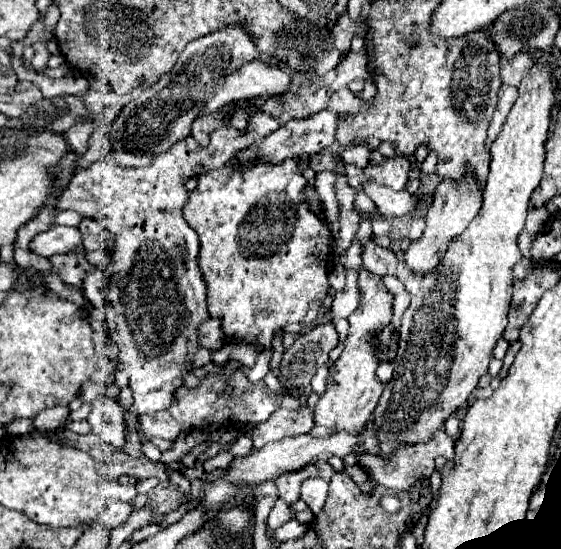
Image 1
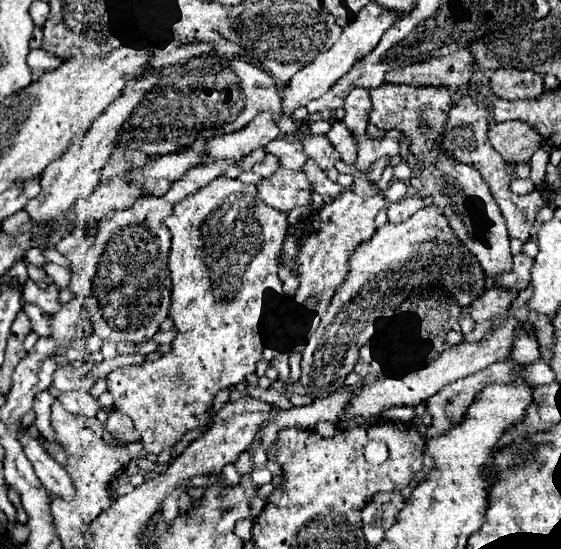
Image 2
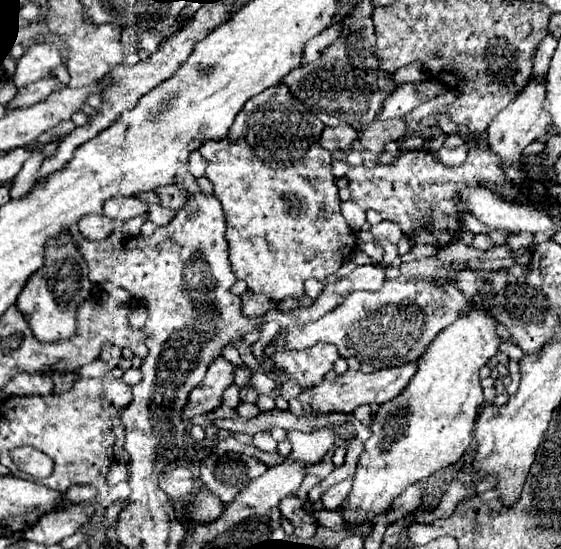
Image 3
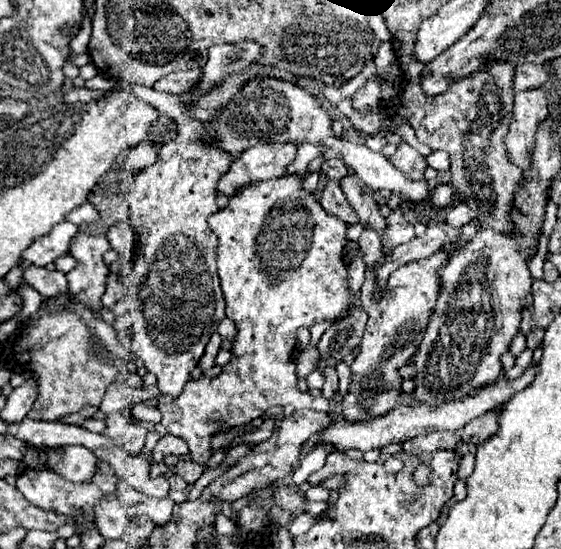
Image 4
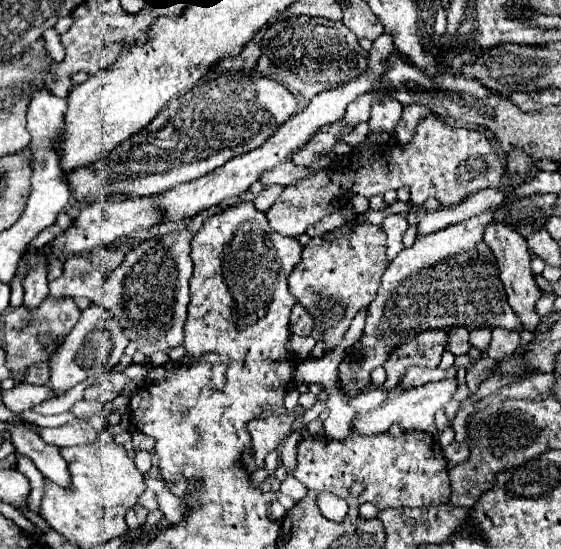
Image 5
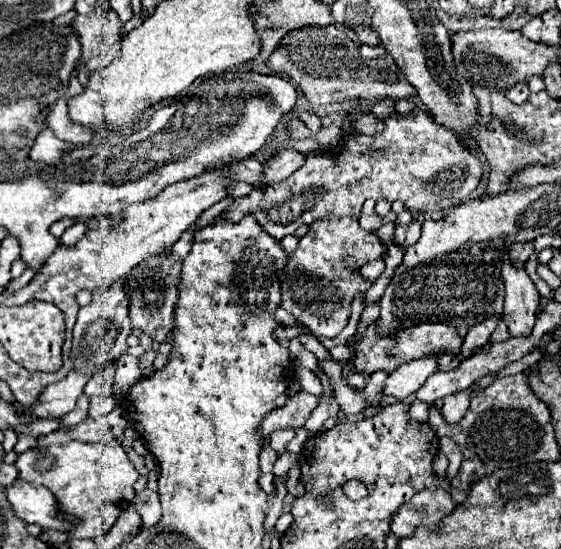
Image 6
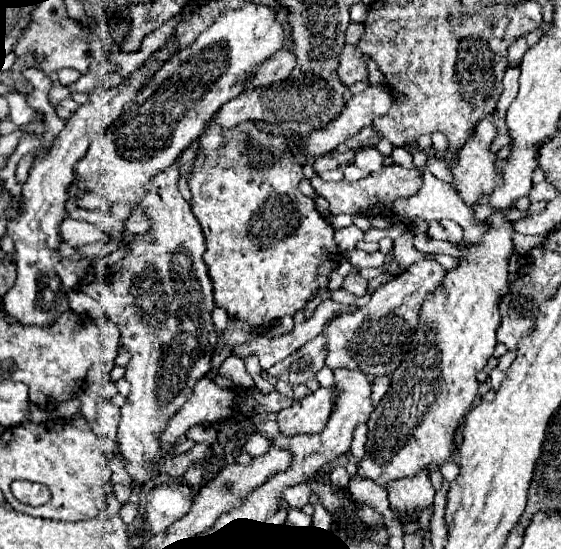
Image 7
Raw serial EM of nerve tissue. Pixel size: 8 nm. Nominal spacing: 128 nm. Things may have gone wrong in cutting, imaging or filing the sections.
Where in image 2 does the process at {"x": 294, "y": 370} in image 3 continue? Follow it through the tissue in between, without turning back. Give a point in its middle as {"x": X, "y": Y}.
{"x": 323, "y": 264}

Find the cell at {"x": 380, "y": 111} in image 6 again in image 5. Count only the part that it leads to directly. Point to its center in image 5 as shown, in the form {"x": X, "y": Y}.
{"x": 385, "y": 115}

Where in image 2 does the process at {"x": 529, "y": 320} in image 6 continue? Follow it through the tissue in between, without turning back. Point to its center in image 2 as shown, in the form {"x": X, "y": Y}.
{"x": 461, "y": 191}

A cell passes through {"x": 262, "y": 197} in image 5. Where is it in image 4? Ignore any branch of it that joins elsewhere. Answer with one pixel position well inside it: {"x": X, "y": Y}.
{"x": 335, "y": 170}

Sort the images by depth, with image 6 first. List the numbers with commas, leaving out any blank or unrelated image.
6, 5, 2, 4, 1, 7, 3

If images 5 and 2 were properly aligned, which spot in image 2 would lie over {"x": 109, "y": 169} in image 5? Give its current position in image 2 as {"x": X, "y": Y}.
{"x": 87, "y": 149}

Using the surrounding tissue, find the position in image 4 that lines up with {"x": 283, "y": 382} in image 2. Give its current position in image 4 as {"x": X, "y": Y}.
{"x": 329, "y": 400}

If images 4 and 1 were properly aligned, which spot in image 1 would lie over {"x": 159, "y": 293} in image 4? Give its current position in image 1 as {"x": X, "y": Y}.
{"x": 134, "y": 297}

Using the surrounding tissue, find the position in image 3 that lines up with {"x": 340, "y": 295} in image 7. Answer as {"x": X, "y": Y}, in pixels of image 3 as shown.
{"x": 354, "y": 284}

